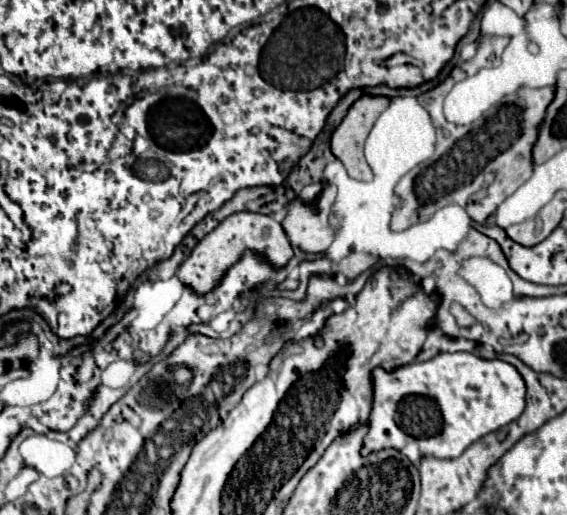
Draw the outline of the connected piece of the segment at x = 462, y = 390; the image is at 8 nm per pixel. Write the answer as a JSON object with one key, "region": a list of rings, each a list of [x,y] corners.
{"region":[[[470,351],[438,353],[428,361],[392,371],[376,367],[370,429],[362,453],[418,443],[424,457],[460,457],[480,437],[518,419],[524,403],[526,383],[514,365],[502,359],[484,359]]]}

